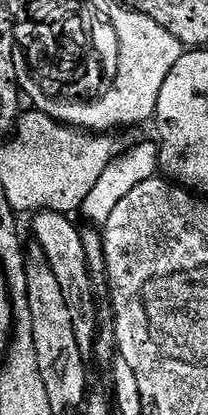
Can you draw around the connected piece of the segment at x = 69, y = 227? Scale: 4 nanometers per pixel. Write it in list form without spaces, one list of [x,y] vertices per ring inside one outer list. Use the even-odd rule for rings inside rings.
[[[39,211],[33,216],[34,240],[42,247],[49,261],[50,268],[56,274],[57,283],[61,285],[65,305],[68,306],[69,317],[72,318],[73,333],[76,334],[78,348],[84,358],[94,354],[95,339],[98,335],[99,313],[95,307],[95,293],[88,273],[88,262],[85,261],[85,249],[81,242],[80,228],[74,226],[70,216],[56,211]]]

